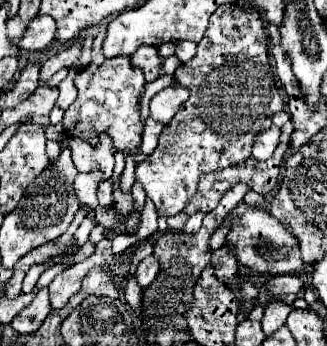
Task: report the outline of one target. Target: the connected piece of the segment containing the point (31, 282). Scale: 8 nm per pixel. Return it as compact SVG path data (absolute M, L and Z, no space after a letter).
M43 264L43 266L33 266L29 272L27 272L27 276L25 276L25 280L23 280L23 292L27 294L27 292L33 292L33 288L35 288L35 284L37 284L37 280L39 280L39 276L41 276L41 272L47 268L47 264Z

